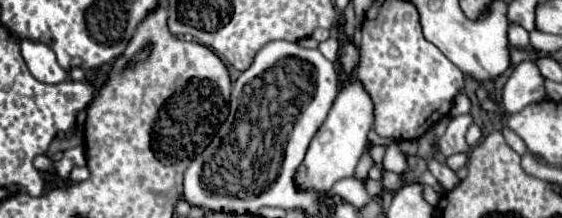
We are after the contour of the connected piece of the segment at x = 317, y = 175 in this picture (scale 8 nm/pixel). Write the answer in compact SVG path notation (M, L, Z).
M345 40L341 46L341 54L339 54L339 66L347 74L347 78L341 84L341 90L339 90L325 122L321 124L321 128L317 130L317 134L313 136L313 140L309 144L309 150L301 164L301 172L297 172L297 184L301 184L301 188L315 188L319 192L327 192L335 182L339 182L343 178L353 178L355 166L357 166L361 154L369 148L367 134L375 122L375 114L373 114L375 106L373 106L371 96L363 88L361 80L359 78L351 80L351 74L359 68L359 62L361 62L359 46L353 40Z

